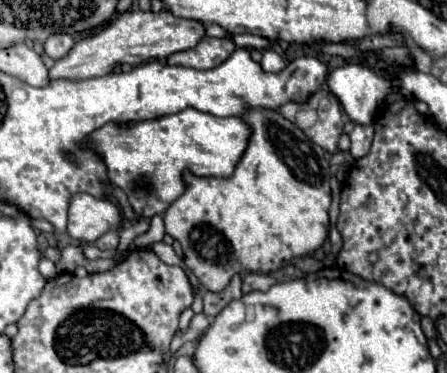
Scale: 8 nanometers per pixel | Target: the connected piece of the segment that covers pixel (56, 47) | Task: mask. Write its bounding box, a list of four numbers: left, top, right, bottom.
[43,34,75,60]

